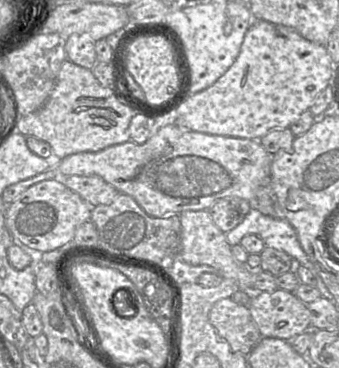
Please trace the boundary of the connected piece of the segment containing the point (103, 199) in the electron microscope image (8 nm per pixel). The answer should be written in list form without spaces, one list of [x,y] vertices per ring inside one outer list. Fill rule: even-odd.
[[[68,176],[65,185],[79,194],[91,207],[110,204],[119,194],[119,191],[99,176]]]

